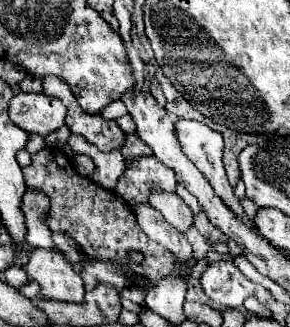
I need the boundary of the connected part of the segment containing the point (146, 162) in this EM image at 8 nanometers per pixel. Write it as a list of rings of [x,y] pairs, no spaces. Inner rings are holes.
[[[152,155],[152,157],[138,157],[138,159],[126,161],[126,171],[118,179],[118,185],[114,191],[120,197],[124,197],[124,201],[128,201],[130,205],[150,205],[150,193],[154,189],[166,191],[166,193],[176,193],[176,181],[174,181],[172,169],[168,169],[164,163],[156,161]]]

